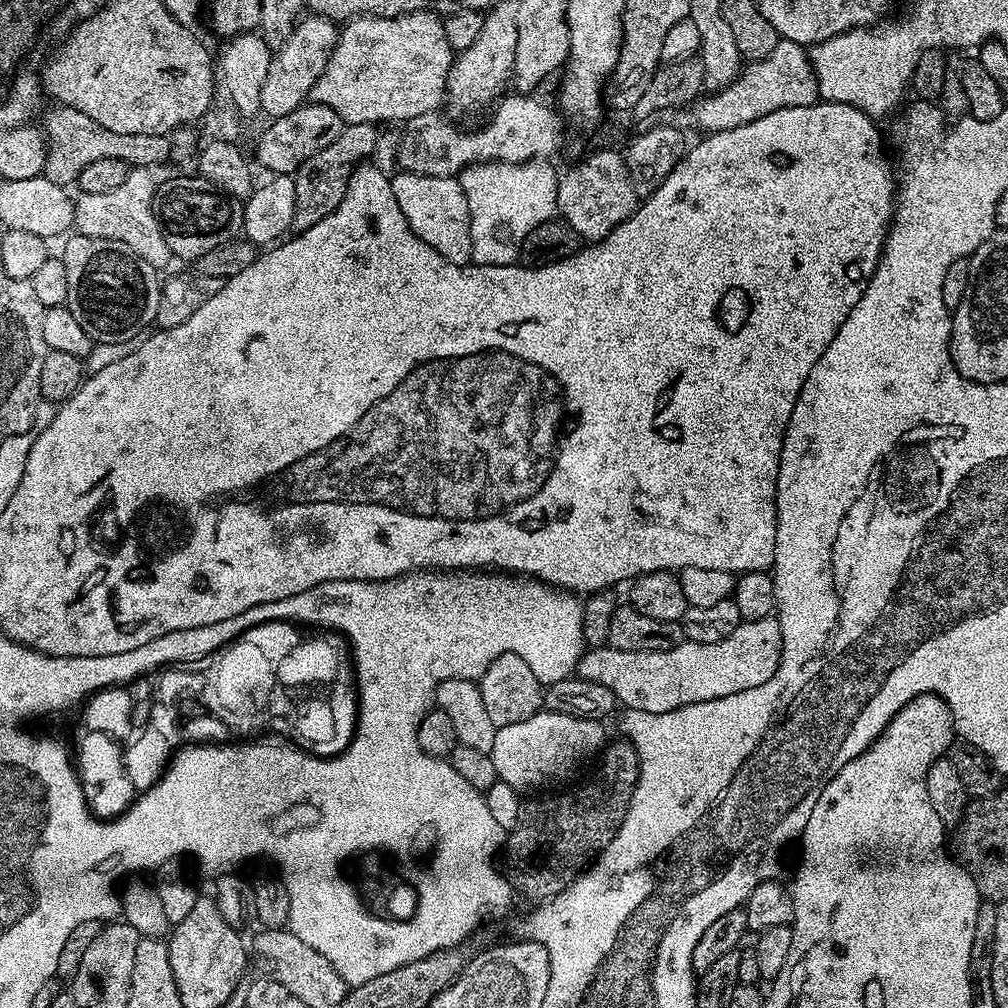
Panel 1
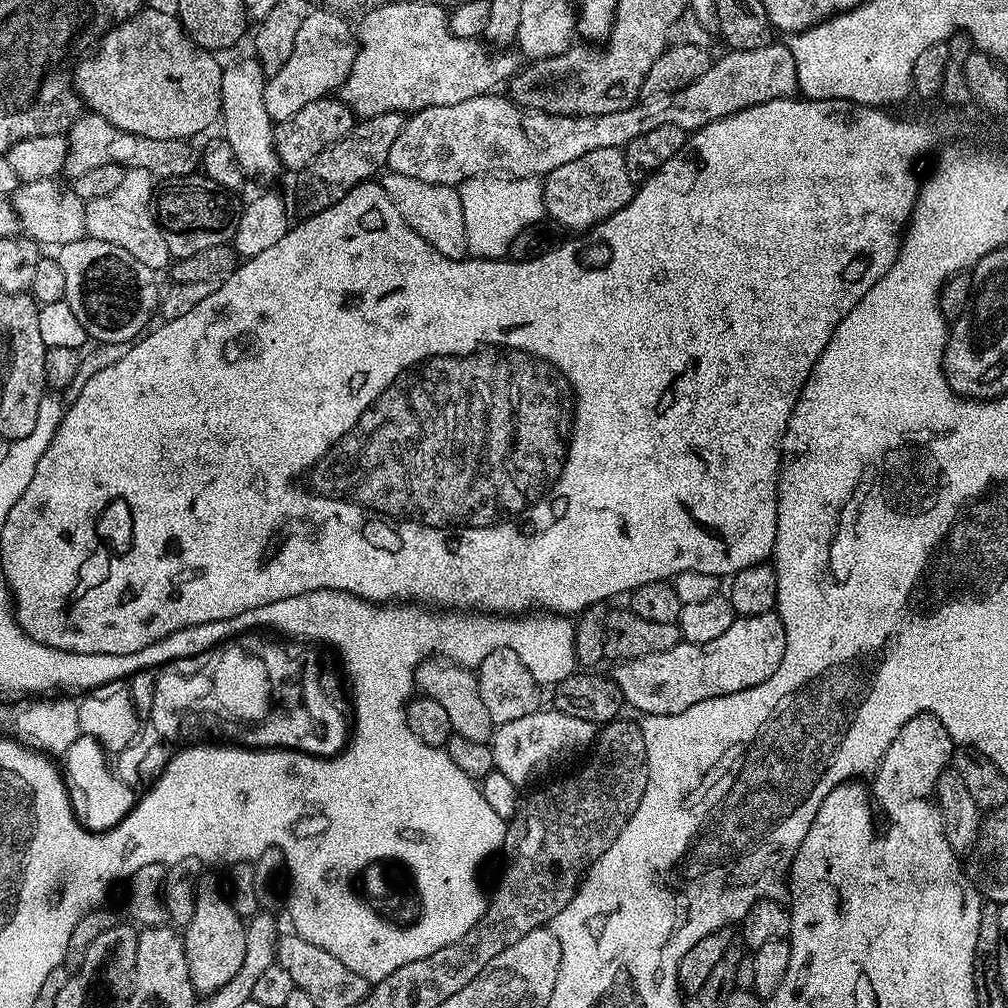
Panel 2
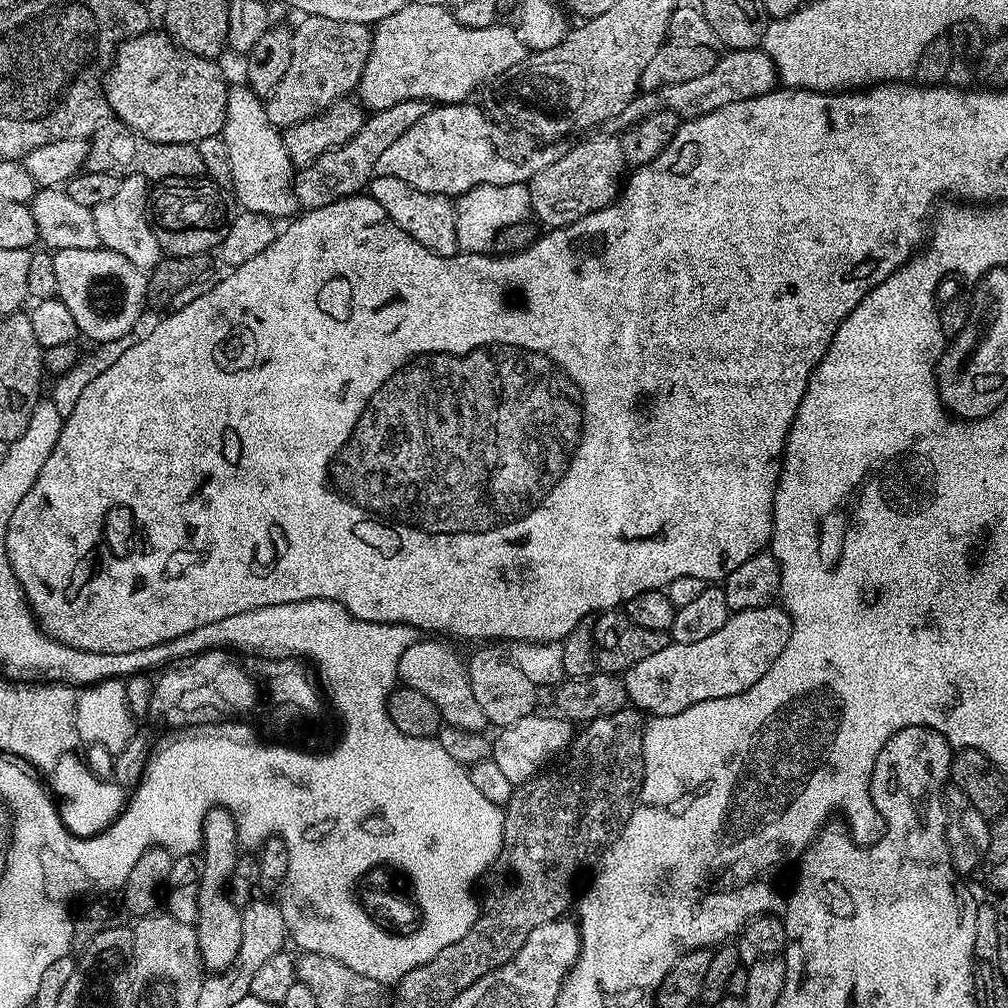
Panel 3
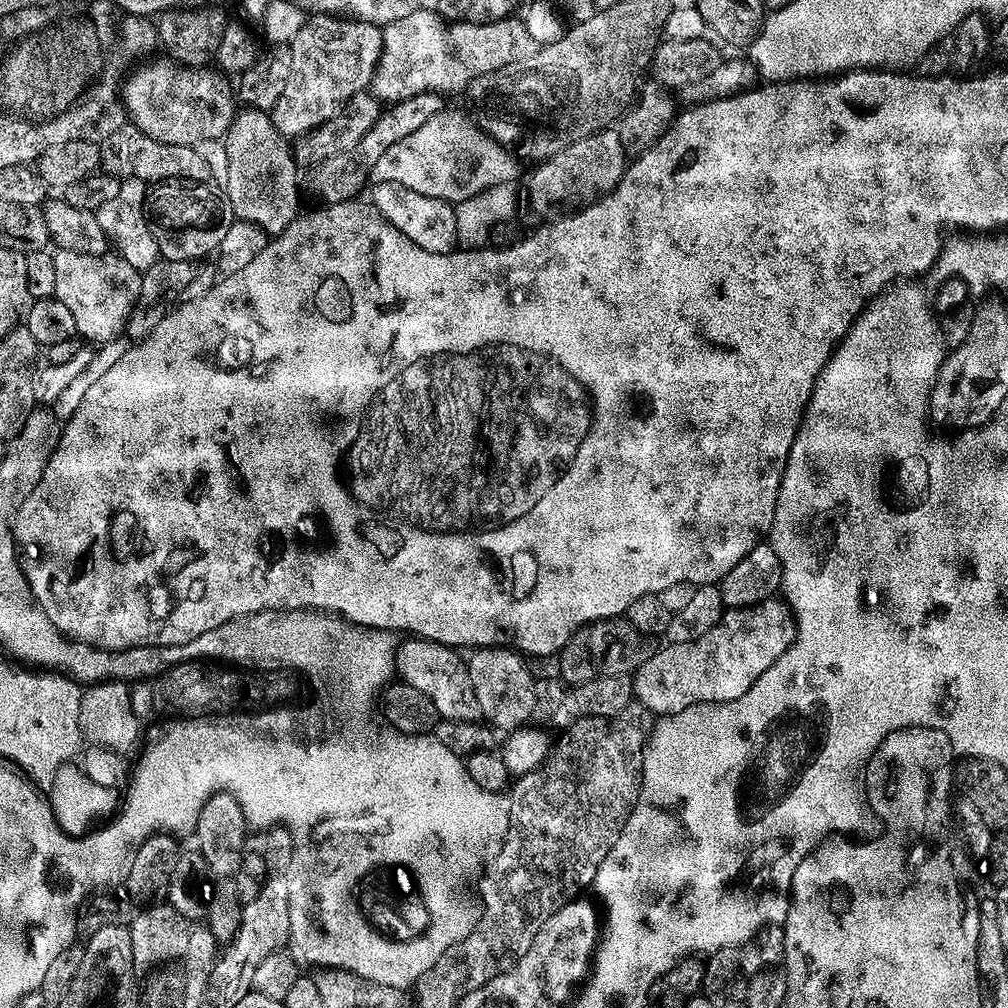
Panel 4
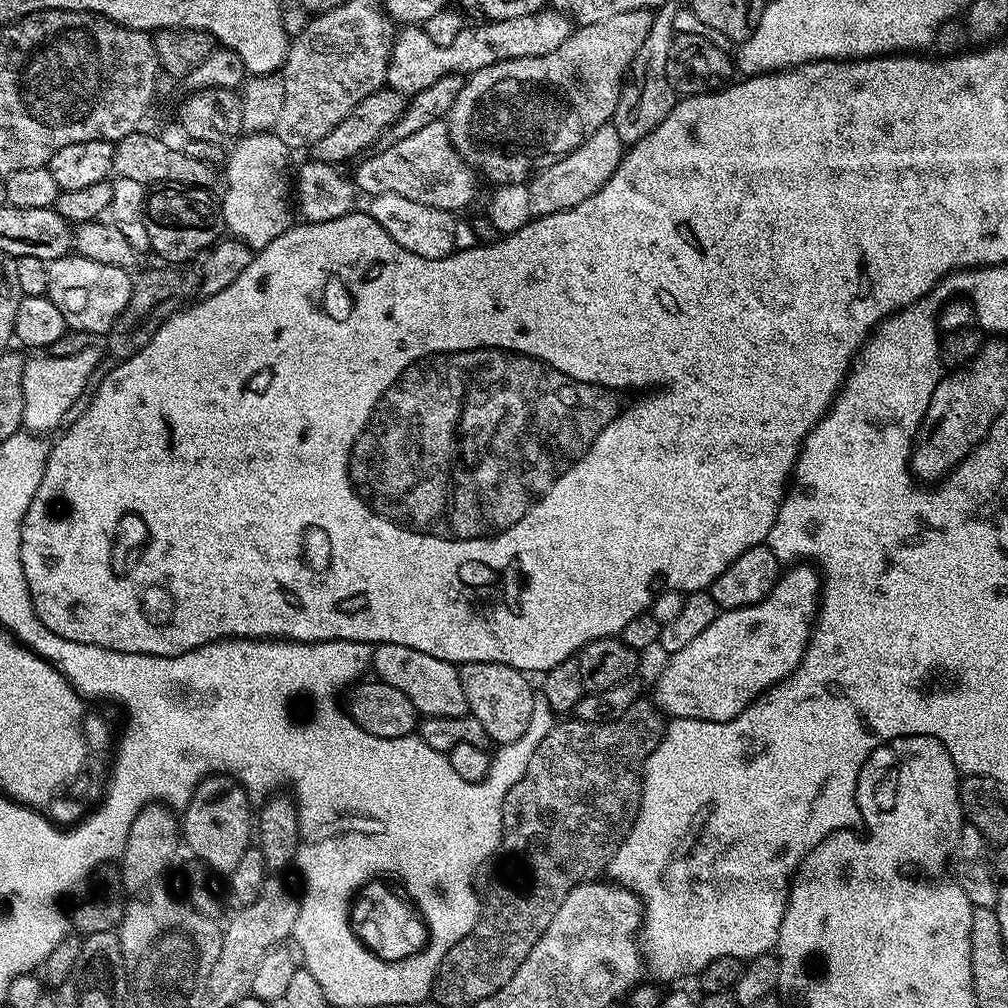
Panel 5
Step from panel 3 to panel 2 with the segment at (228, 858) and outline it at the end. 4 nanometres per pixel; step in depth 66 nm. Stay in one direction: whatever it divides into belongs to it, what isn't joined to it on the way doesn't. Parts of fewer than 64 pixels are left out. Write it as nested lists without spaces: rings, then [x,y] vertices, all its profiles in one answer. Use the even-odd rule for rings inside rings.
[[[207,878],[201,879],[196,885],[194,918],[183,925],[184,949],[186,962],[190,970],[192,987],[197,993],[217,992],[242,967],[242,958],[246,958],[246,924],[238,915],[223,891],[216,889],[216,884]]]

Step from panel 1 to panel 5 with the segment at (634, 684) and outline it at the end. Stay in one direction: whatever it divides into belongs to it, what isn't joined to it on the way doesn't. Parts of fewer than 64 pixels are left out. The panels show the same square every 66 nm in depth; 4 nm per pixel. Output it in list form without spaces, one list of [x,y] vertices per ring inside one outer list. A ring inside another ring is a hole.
[[[807,562],[797,563],[783,573],[776,585],[770,590],[764,600],[756,605],[745,608],[721,611],[690,642],[690,646],[682,646],[682,650],[671,653],[656,680],[655,703],[661,712],[669,717],[681,720],[682,718],[698,718],[699,720],[713,720],[726,722],[733,720],[743,708],[747,708],[752,701],[768,691],[793,672],[802,662],[804,652],[808,648],[808,638],[812,635],[814,617],[818,611],[818,597],[822,592],[822,577],[813,565]]]

